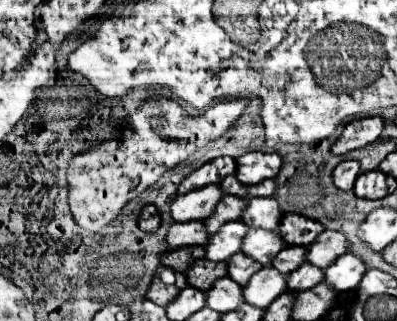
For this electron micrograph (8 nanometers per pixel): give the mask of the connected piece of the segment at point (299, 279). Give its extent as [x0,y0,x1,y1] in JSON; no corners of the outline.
[290,262,324,290]

